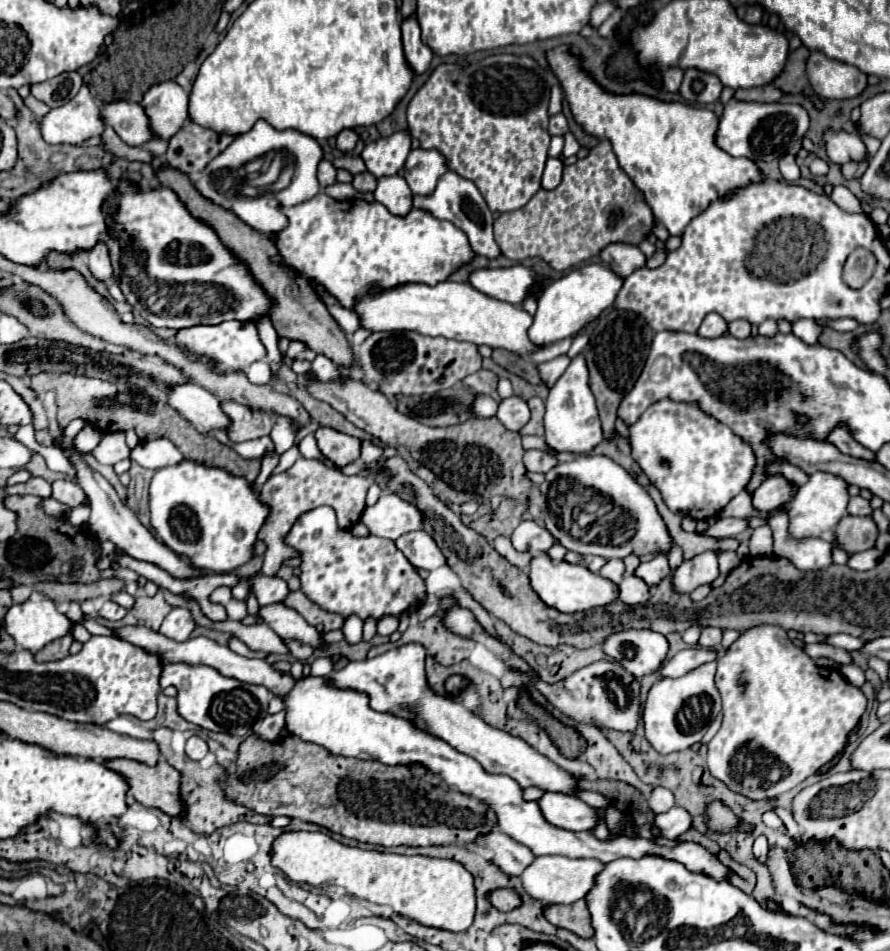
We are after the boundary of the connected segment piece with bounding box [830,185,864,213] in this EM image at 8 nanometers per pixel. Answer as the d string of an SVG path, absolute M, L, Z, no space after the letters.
M836 185L836 187L832 189L830 199L832 199L838 207L842 207L844 211L850 211L850 213L864 213L860 201L858 201L846 187L842 187L842 185Z

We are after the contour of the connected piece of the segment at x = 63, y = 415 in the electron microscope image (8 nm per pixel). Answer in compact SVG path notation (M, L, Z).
M38 373L30 377L30 387L38 393L56 391L60 427L66 427L72 419L84 419L96 425L98 429L102 429L104 433L134 429L140 441L166 437L184 453L186 459L196 463L206 463L208 467L222 467L224 471L230 471L230 475L242 475L244 479L254 481L260 473L260 459L244 459L232 447L220 443L218 439L198 433L194 425L186 421L176 409L172 409L164 399L140 393L138 387L130 387L126 383L102 381L86 375L74 375L74 373Z

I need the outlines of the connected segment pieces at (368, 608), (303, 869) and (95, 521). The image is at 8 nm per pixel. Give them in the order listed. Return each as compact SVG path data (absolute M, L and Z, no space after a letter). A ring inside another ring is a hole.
M316 507L306 511L306 515L298 517L298 523L284 535L284 543L290 545L300 553L300 589L302 593L322 607L328 613L342 615L344 619L350 615L358 615L362 621L374 619L380 621L386 615L402 617L404 613L416 615L414 611L416 605L424 605L428 601L428 591L424 585L424 579L416 573L414 565L398 551L396 543L390 539L382 539L376 535L366 535L366 537L356 537L352 535L350 529L342 531L336 521L336 513L332 507Z
M286 831L274 839L272 865L296 883L308 883L312 887L320 887L324 883L344 887L350 895L378 905L388 905L396 913L402 913L426 927L466 931L474 921L474 877L460 863L450 859L380 853L342 845L320 831Z
M62 437L62 445L64 453L68 455L70 463L74 465L76 473L78 473L78 479L76 483L84 489L86 497L90 499L90 509L92 509L92 515L90 515L90 521L88 521L88 529L92 531L92 535L98 539L98 541L112 541L114 545L118 545L122 551L126 551L128 555L136 557L136 559L142 559L142 561L150 561L150 563L156 563L158 567L166 569L170 575L174 577L198 577L200 573L196 569L192 569L188 563L180 561L178 555L174 551L170 551L164 543L156 541L154 535L138 521L138 517L134 515L134 511L130 507L126 507L126 503L122 503L114 491L114 487L96 471L92 471L88 465L82 463L80 459L80 453L74 449L72 441L68 437Z

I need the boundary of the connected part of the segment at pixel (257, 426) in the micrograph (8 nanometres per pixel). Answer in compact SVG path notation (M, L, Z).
M220 401L226 415L232 419L232 429L228 431L230 439L236 443L258 439L264 435L270 435L272 429L272 413L266 411L254 411L250 407L244 407L240 403Z

